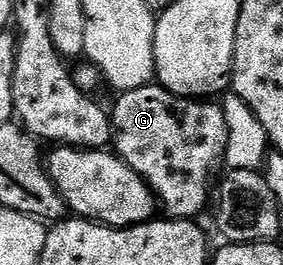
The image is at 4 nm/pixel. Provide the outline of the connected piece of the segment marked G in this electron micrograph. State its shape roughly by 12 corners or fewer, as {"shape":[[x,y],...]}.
{"shape":[[159,83],[113,105],[116,156],[172,219],[225,168],[219,104]]}

